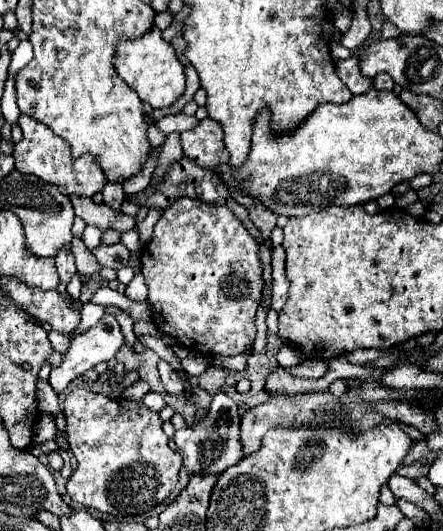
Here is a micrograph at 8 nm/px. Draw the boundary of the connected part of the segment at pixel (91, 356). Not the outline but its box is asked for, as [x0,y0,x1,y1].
[48,313,124,393]

